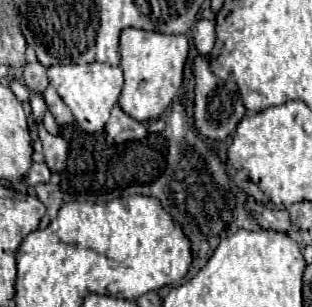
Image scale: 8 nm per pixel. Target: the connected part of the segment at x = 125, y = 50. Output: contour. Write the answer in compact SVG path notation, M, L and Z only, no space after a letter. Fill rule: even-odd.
M125 28L121 32L121 70L125 74L125 84L119 96L119 106L139 122L157 120L183 84L187 56L189 38L185 34L161 34Z

